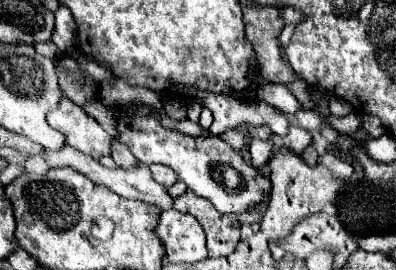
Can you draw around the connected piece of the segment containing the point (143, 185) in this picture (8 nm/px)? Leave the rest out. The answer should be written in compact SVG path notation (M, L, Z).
M114 141L111 157L118 166L116 169L108 169L108 167L100 165L98 161L94 161L92 157L80 155L80 153L74 151L74 149L62 149L62 151L58 151L58 165L68 165L68 167L74 167L74 169L78 169L78 171L84 171L94 183L98 183L98 185L106 185L108 189L112 189L112 191L118 193L120 197L126 197L126 199L138 199L138 201L144 201L144 203L158 205L158 207L162 207L162 209L172 209L172 197L168 195L168 191L166 191L160 183L156 183L156 181L152 179L148 165L136 163L136 157L132 155L132 151L130 151L126 145Z

